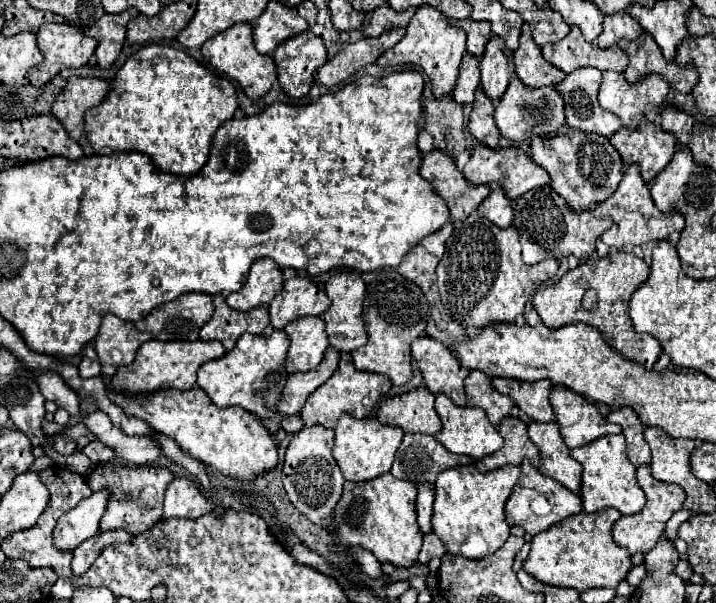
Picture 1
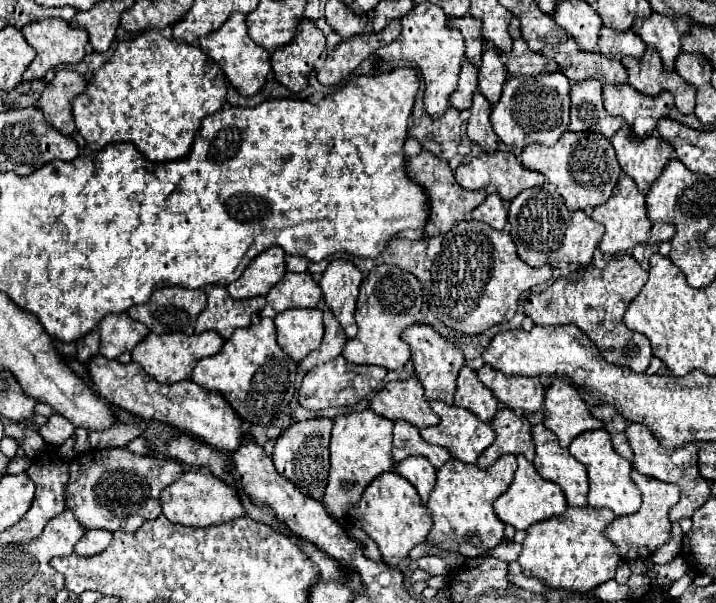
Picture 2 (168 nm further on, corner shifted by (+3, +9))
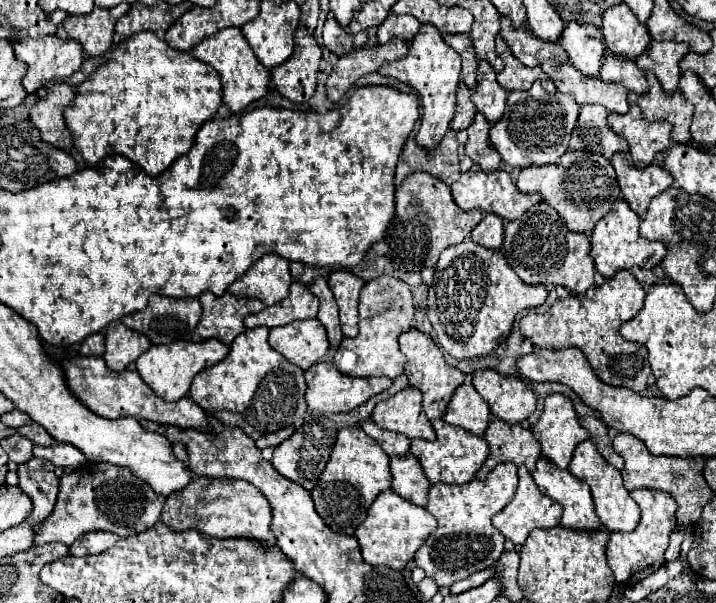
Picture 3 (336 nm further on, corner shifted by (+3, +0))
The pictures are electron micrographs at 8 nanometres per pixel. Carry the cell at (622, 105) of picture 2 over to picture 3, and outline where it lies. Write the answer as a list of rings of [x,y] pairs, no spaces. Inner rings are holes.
[[[632,104],[624,116],[608,114],[608,126],[628,140],[636,168],[648,166],[654,160],[654,154],[666,150],[670,144],[672,126],[664,120],[648,124],[648,120],[640,116],[640,108],[636,108],[636,104]]]

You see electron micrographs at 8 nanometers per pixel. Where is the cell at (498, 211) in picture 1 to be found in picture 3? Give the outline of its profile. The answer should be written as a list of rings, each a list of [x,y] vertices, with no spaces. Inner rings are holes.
[[[484,214],[480,224],[472,230],[472,240],[486,248],[498,250],[504,240],[504,222],[500,220],[500,216]]]

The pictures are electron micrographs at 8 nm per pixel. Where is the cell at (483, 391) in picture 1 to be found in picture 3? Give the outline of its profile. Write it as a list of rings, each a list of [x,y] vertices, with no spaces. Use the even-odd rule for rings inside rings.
[[[464,382],[456,388],[442,420],[482,436],[490,424],[490,408],[488,402],[480,398],[476,388],[470,382]]]

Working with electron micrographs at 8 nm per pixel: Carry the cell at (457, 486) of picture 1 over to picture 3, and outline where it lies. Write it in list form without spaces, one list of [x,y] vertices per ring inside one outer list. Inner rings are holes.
[[[516,464],[496,466],[484,482],[472,480],[464,486],[432,484],[426,510],[438,520],[438,528],[426,544],[416,552],[416,566],[426,572],[438,586],[450,586],[470,574],[492,566],[504,552],[504,536],[492,526],[492,516],[498,514],[516,494],[518,476]]]

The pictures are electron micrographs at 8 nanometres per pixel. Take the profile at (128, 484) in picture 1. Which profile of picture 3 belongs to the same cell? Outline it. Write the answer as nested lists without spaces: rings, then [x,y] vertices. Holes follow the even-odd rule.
[[[84,464],[82,468],[64,474],[60,478],[60,492],[58,502],[50,518],[44,520],[36,528],[36,544],[48,544],[48,542],[64,542],[74,544],[82,534],[106,530],[114,532],[120,538],[128,538],[140,532],[146,532],[148,528],[156,526],[160,522],[160,512],[164,508],[166,496],[160,496],[148,488],[142,480],[136,480],[132,476],[130,468],[118,466],[118,464]]]

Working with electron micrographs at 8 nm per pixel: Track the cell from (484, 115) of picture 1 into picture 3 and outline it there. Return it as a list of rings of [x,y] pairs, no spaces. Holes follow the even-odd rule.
[[[476,112],[476,118],[470,124],[470,128],[468,128],[466,154],[484,172],[492,172],[492,170],[500,168],[500,154],[496,152],[496,148],[492,148],[488,132],[490,132],[490,124],[486,122],[486,118],[480,112]]]

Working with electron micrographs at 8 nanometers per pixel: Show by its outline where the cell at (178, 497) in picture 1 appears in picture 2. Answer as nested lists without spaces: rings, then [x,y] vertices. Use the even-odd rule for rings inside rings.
[[[194,469],[186,471],[172,487],[166,487],[160,495],[164,517],[172,523],[188,525],[188,527],[208,527],[232,521],[236,517],[246,517],[246,509],[242,505],[242,499],[234,487],[230,487],[220,477],[214,477],[208,469]]]

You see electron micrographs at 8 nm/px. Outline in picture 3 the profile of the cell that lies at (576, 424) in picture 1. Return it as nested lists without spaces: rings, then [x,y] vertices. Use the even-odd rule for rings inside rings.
[[[550,394],[544,412],[532,428],[542,446],[542,454],[560,468],[568,468],[574,448],[588,440],[588,430],[578,422],[574,404],[564,394]]]

